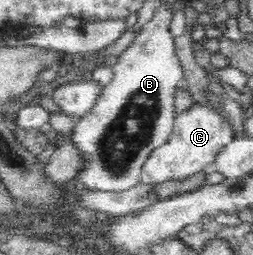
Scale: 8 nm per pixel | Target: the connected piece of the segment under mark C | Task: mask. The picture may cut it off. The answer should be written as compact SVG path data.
M219 97L219 99L223 104L221 111L220 109L216 109L216 107L212 106L209 102L195 102L188 111L184 111L184 113L180 113L180 115L176 117L174 131L172 131L172 136L168 139L168 143L162 145L159 149L154 149L154 152L143 165L141 171L142 183L146 185L148 185L148 183L161 184L170 181L170 179L186 179L186 177L190 177L190 175L200 173L212 167L214 160L218 157L218 153L236 138L233 125L228 115L224 116L224 99L228 99L228 97Z

